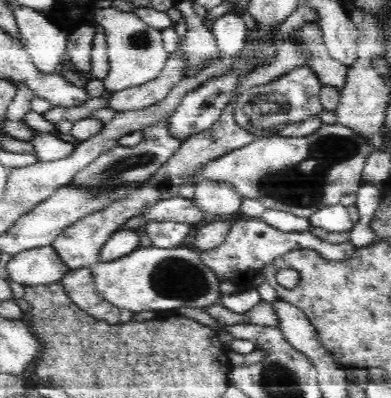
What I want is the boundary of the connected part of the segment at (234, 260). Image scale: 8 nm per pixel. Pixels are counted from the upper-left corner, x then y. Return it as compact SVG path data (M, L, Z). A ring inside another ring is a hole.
M251 217L248 220L236 221L230 227L229 233L226 235L226 240L220 246L212 250L206 250L205 253L199 253L199 257L203 265L213 270L217 274L217 277L222 280L222 274L224 272L238 274L238 272L250 272L250 270L260 270L260 268L264 269L270 262L296 249L315 250L324 258L333 260L334 262L352 258L356 254L356 247L350 241L332 244L326 239L320 239L312 235L309 231L284 232L270 226L260 217Z

